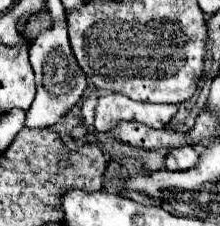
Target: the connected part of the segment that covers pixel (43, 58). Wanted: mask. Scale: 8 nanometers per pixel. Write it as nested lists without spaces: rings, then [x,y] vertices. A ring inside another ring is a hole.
[[[66,21],[52,25],[50,29],[42,29],[36,41],[30,47],[30,63],[36,75],[36,99],[32,107],[26,111],[24,127],[28,129],[48,129],[60,123],[76,105],[86,89],[86,75],[76,63],[76,57],[70,49],[68,41],[68,25]]]

